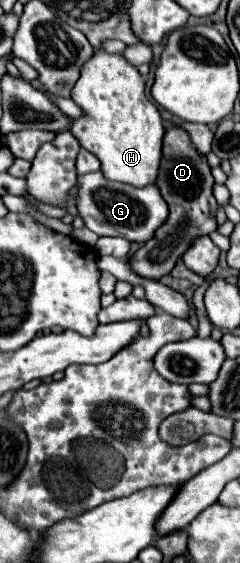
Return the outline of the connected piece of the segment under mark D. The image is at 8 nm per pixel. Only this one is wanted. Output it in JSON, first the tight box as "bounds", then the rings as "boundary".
{"bounds":[129,124,217,280],"boundary":[[[167,124],[163,136],[163,158],[157,176],[157,188],[161,190],[165,202],[169,204],[169,218],[167,222],[155,232],[157,242],[145,242],[131,258],[129,266],[135,274],[151,280],[159,280],[161,276],[169,274],[181,254],[191,246],[197,236],[211,234],[217,230],[217,202],[213,196],[213,176],[207,164],[207,158],[191,144],[189,134],[177,126]]]}

